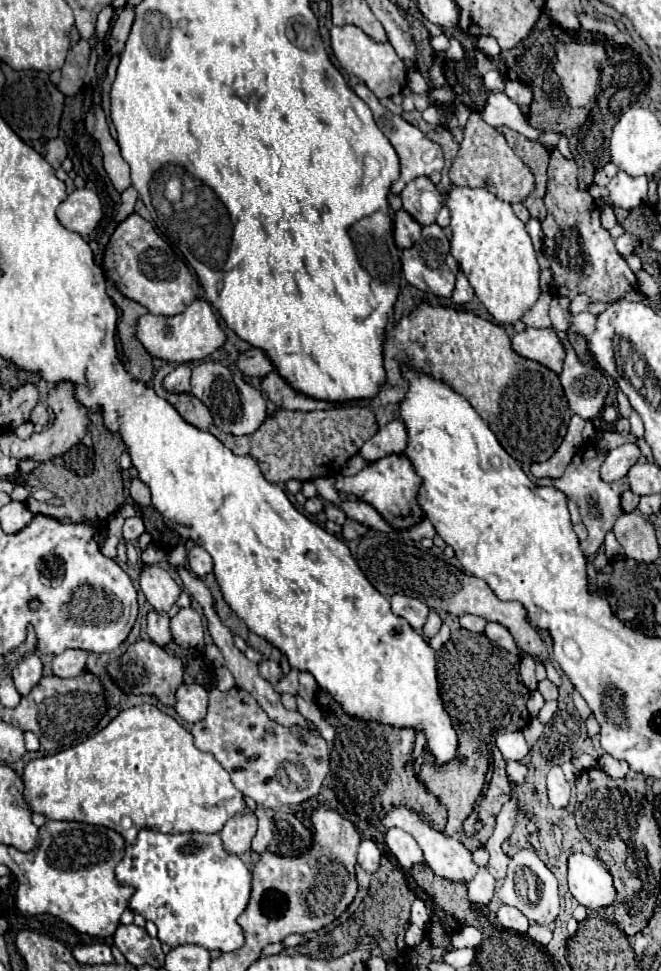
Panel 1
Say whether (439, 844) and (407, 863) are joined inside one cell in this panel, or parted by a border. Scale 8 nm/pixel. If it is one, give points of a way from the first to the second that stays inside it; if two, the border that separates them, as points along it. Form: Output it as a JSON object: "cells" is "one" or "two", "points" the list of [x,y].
{"cells":"two","points":[[384,833],[391,828],[400,828],[412,835],[420,846],[422,853],[424,853],[426,862]]}

